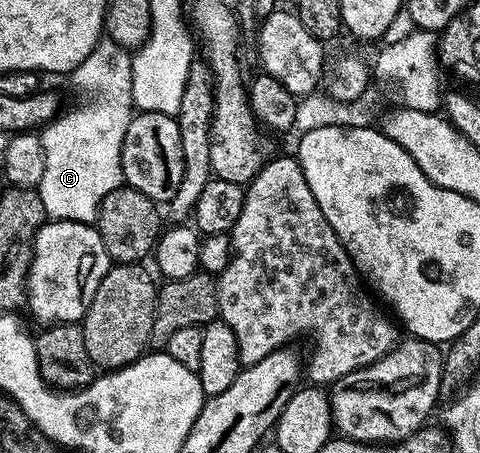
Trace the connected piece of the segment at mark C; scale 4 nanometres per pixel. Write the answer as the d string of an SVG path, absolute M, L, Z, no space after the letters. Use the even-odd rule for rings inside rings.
M103 38L89 58L69 73L72 86L85 102L72 112L64 111L56 116L41 132L45 174L37 191L50 219L94 221L105 194L124 183L121 146L133 115L131 58L128 49Z

